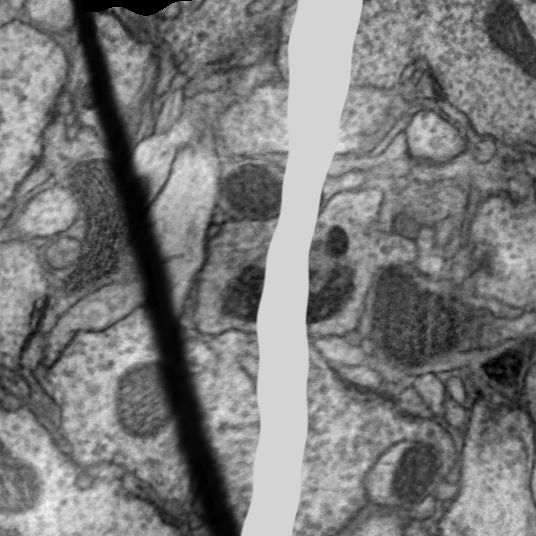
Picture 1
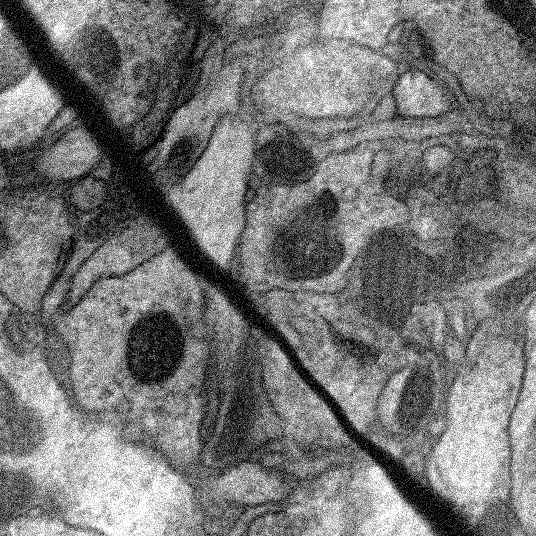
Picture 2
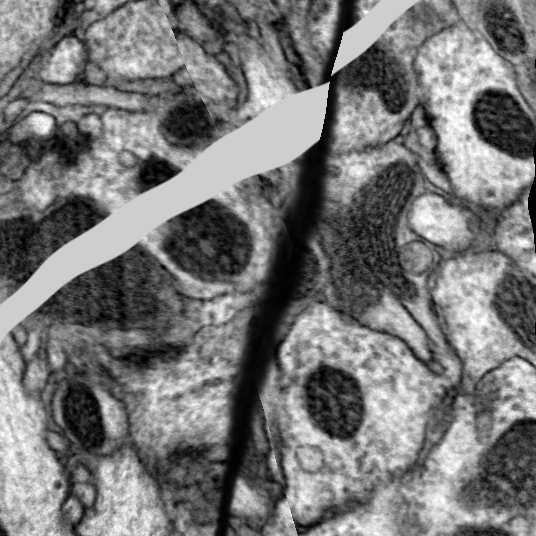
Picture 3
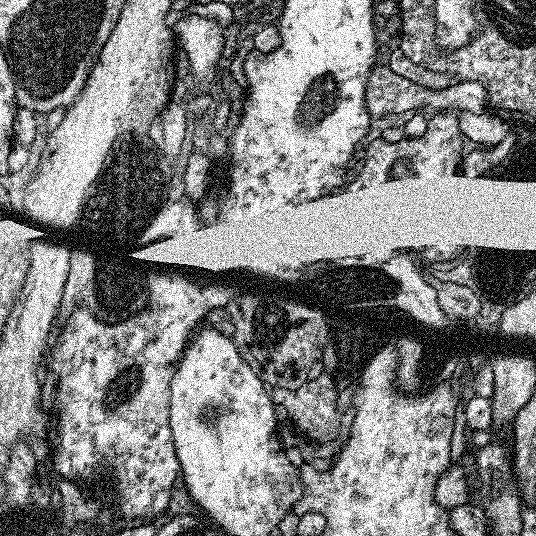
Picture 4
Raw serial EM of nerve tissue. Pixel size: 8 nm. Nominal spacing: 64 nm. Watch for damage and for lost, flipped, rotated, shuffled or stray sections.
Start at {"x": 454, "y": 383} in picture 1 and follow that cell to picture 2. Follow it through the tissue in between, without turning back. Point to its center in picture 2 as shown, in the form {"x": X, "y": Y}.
{"x": 459, "y": 320}

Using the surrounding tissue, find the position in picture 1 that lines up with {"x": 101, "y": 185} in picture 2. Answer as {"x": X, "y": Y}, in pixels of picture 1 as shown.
{"x": 75, "y": 243}

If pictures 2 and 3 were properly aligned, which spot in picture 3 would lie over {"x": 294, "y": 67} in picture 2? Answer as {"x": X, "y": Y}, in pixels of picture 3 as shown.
{"x": 193, "y": 61}

